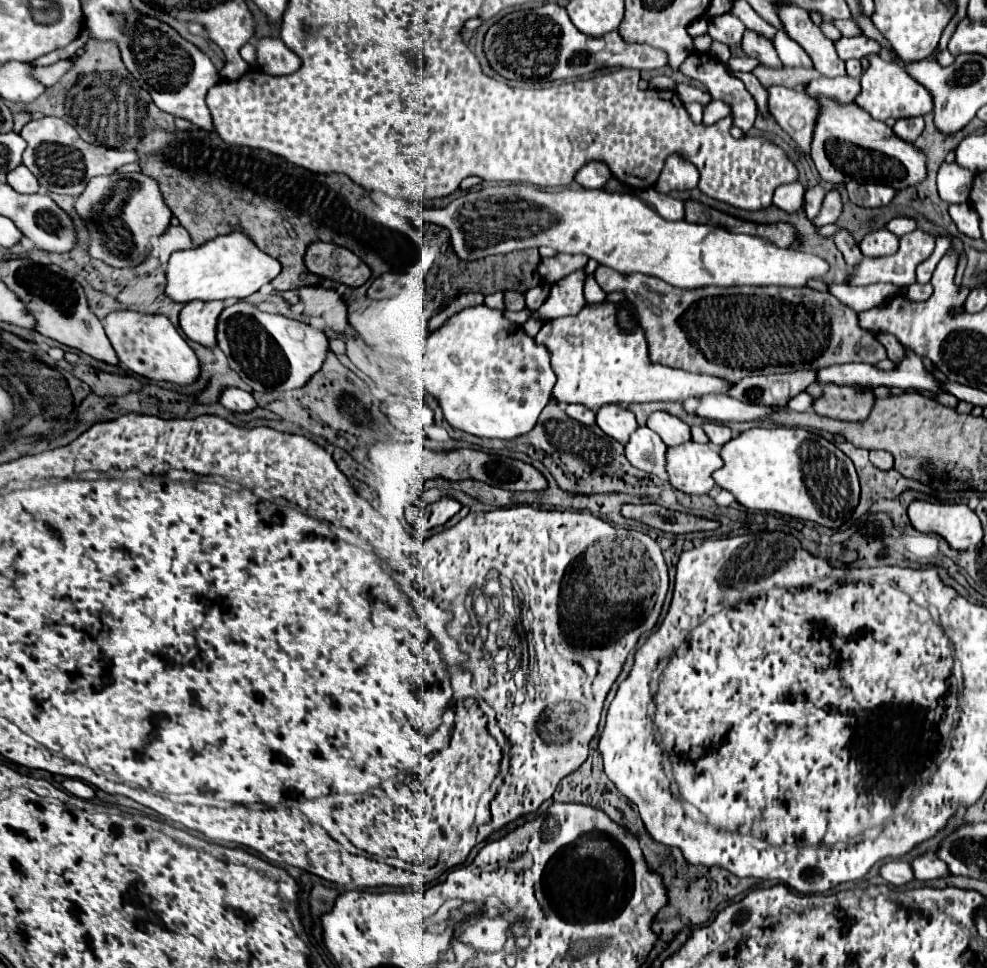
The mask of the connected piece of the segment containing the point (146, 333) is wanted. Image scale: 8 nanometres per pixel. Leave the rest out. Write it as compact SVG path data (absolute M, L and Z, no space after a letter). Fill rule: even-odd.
M118 310L104 318L104 330L110 336L114 350L118 352L120 362L140 376L158 382L172 382L178 386L190 386L200 378L200 360L196 352L188 346L182 332L166 316Z

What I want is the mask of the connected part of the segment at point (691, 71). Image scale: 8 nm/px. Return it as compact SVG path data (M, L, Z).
M694 52L682 66L682 74L700 80L714 100L724 100L732 106L732 118L738 128L748 132L756 120L756 102L744 84L730 76L724 64L710 54Z

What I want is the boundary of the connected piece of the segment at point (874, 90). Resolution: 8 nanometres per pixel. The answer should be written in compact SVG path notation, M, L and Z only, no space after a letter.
M870 54L868 60L870 60L870 68L860 78L862 92L858 94L856 102L872 118L886 122L886 120L926 116L928 112L932 112L930 94L926 94L926 88L924 86L918 86L918 82L914 82L914 78L910 78L906 74L906 70L902 70L902 66L898 66L894 62L886 62L878 54Z

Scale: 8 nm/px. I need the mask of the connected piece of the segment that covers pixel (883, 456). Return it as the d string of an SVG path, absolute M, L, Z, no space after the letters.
M874 450L870 452L870 462L880 468L880 470L892 470L894 468L894 458L890 452L884 452L884 450Z

